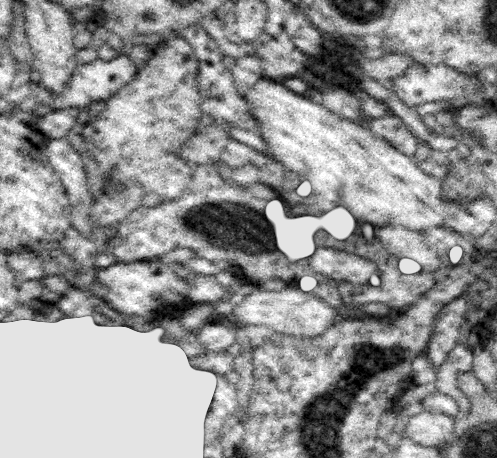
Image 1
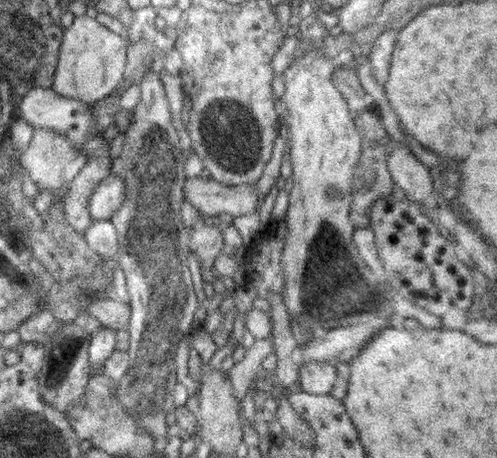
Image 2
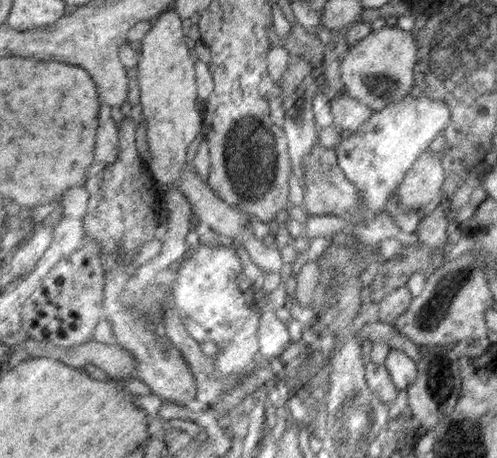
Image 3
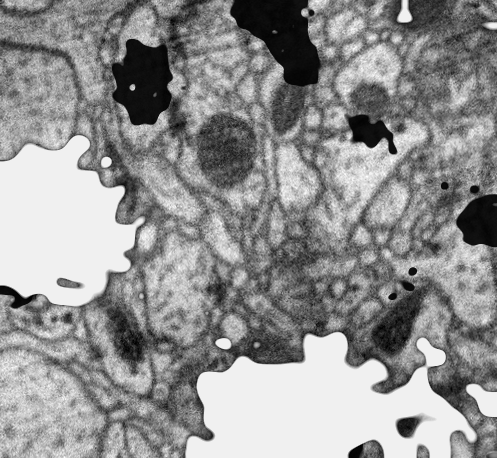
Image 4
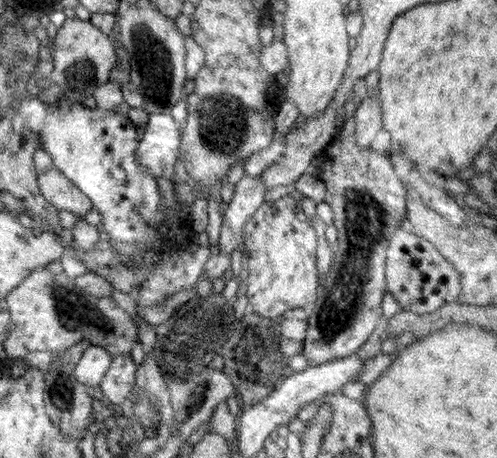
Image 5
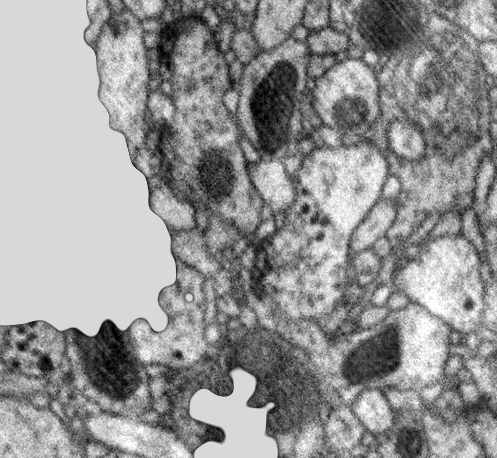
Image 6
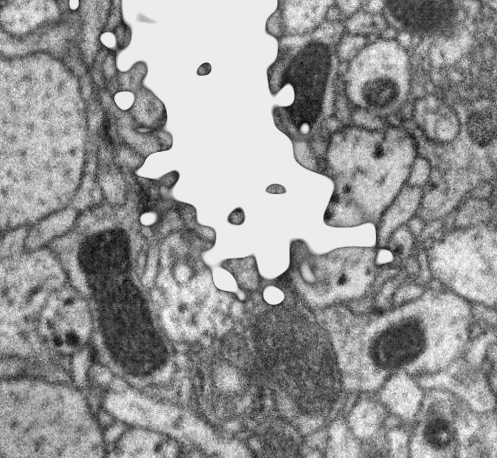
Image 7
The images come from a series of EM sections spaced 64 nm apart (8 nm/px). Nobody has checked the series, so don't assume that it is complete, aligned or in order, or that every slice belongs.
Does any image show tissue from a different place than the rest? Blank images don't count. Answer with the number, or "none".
1

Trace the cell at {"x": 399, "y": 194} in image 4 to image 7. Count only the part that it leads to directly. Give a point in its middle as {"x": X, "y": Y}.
{"x": 404, "y": 208}

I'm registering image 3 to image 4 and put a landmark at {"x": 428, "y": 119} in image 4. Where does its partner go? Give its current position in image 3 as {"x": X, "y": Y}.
{"x": 447, "y": 101}

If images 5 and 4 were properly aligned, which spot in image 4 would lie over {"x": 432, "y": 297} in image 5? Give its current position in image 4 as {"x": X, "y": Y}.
{"x": 39, "y": 325}

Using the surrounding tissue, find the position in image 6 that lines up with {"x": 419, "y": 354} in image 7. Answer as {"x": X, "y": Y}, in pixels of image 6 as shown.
{"x": 389, "y": 374}

